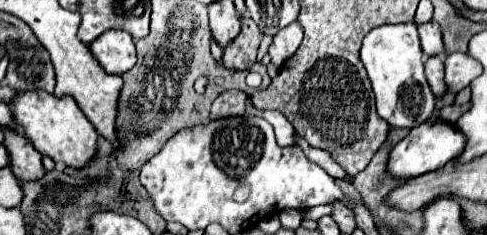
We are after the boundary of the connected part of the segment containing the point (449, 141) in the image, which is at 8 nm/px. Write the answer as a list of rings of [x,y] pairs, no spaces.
[[[426,121],[422,123],[422,127],[414,127],[414,131],[410,131],[396,147],[394,153],[390,153],[390,173],[396,177],[418,177],[430,171],[440,169],[442,165],[446,165],[448,161],[456,159],[466,147],[466,137],[462,131],[456,129],[456,125],[444,123],[444,121]]]

